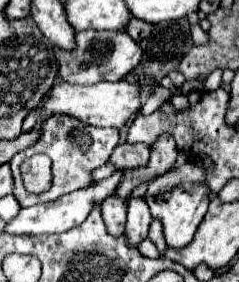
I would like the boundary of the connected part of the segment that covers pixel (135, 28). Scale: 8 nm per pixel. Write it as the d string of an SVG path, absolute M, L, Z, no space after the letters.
M131 19L131 21L127 23L127 27L125 27L125 33L127 33L131 39L141 41L141 39L149 37L151 29L153 29L151 23L145 23L145 21L141 21L141 19Z

